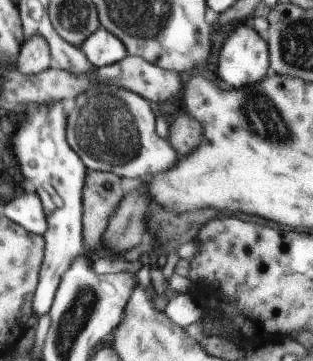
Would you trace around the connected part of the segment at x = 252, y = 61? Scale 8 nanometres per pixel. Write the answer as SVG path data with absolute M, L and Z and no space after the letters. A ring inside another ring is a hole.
M242 22L222 44L216 64L217 78L234 90L258 84L266 78L269 55L266 39Z

